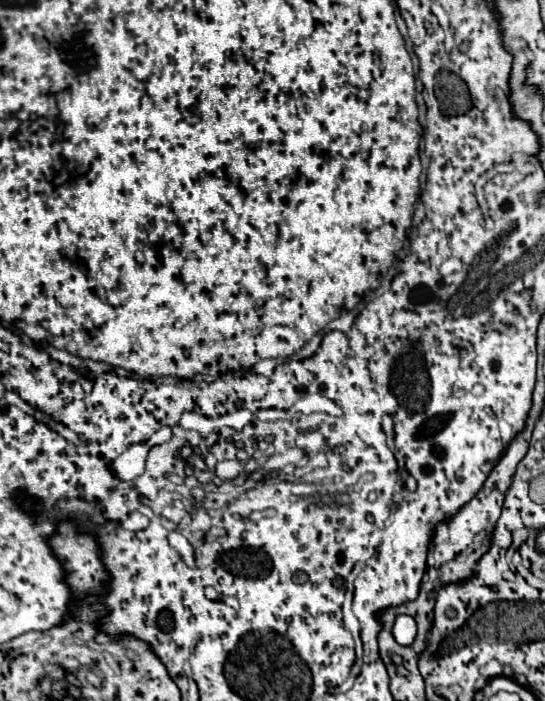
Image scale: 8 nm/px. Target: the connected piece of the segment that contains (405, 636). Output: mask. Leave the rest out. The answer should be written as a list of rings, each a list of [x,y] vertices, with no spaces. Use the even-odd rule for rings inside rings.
[[[397,616],[393,626],[393,636],[401,646],[411,646],[417,636],[417,624],[411,616]]]

